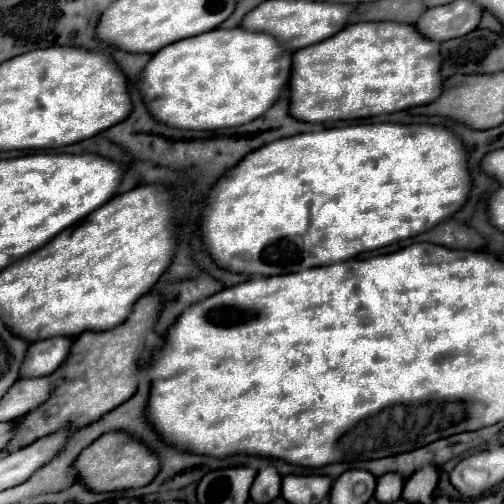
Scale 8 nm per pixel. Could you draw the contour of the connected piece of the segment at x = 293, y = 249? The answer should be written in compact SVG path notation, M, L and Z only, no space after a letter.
M382 122L382 124L356 124L356 126L340 126L340 128L326 128L320 132L306 132L306 134L296 134L290 138L280 138L274 140L248 156L232 168L210 192L208 204L204 208L204 222L202 222L202 234L204 234L204 244L214 258L216 264L234 270L234 272L244 272L244 274L258 274L258 276L274 276L282 272L298 272L304 268L314 268L314 266L324 266L324 264L334 264L340 260L350 260L362 252L372 252L384 246L390 246L394 242L414 238L418 234L424 234L438 226L440 222L452 218L470 198L472 190L472 174L468 168L468 150L464 142L446 126L440 124L392 124L392 122Z

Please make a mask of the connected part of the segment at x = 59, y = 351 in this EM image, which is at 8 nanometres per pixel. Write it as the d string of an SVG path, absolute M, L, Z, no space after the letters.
M64 336L32 342L28 348L28 358L24 358L24 366L20 368L20 378L52 374L70 354L72 342L74 338L64 338Z

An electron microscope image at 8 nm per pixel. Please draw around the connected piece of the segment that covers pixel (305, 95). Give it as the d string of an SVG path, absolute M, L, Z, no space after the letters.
M358 22L336 36L294 52L290 76L290 114L302 122L358 120L424 106L440 98L444 82L440 76L440 44L424 40L416 26L400 22Z

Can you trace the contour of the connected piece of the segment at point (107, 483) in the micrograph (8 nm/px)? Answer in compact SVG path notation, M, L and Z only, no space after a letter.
M106 432L96 442L92 442L76 460L78 478L94 492L112 492L112 490L126 490L126 488L140 488L154 480L160 470L160 458L144 446L138 438L130 436L128 432Z

